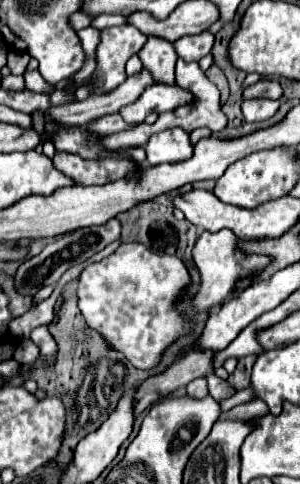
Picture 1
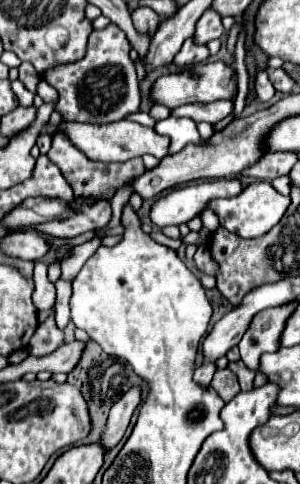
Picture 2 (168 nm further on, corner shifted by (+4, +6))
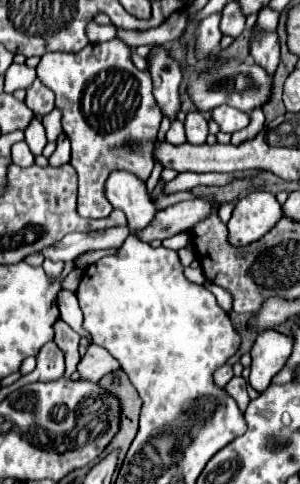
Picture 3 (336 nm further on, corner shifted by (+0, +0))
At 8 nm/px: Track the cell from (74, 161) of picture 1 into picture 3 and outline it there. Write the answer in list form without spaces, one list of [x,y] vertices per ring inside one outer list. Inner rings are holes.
[[[121,40],[89,44],[77,54],[49,52],[41,56],[37,76],[53,90],[55,106],[63,112],[63,132],[71,140],[69,162],[79,178],[77,212],[85,218],[105,218],[113,210],[103,192],[109,172],[121,168],[147,180],[155,166],[151,142],[157,138],[163,114],[151,94],[151,76],[135,68],[131,48]],[[123,142],[137,142],[137,148],[129,150]]]

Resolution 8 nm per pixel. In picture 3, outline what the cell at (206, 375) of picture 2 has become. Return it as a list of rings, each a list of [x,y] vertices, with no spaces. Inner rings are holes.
[[[223,364],[221,368],[217,368],[217,370],[215,370],[213,380],[215,380],[215,384],[217,384],[219,388],[223,388],[223,386],[225,386],[225,384],[231,380],[231,376],[233,376],[231,366],[229,366],[229,364]]]

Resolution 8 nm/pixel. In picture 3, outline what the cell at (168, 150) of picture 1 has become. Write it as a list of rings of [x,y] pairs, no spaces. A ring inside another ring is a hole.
[[[189,112],[185,118],[185,138],[189,144],[205,144],[207,120],[201,112]]]

